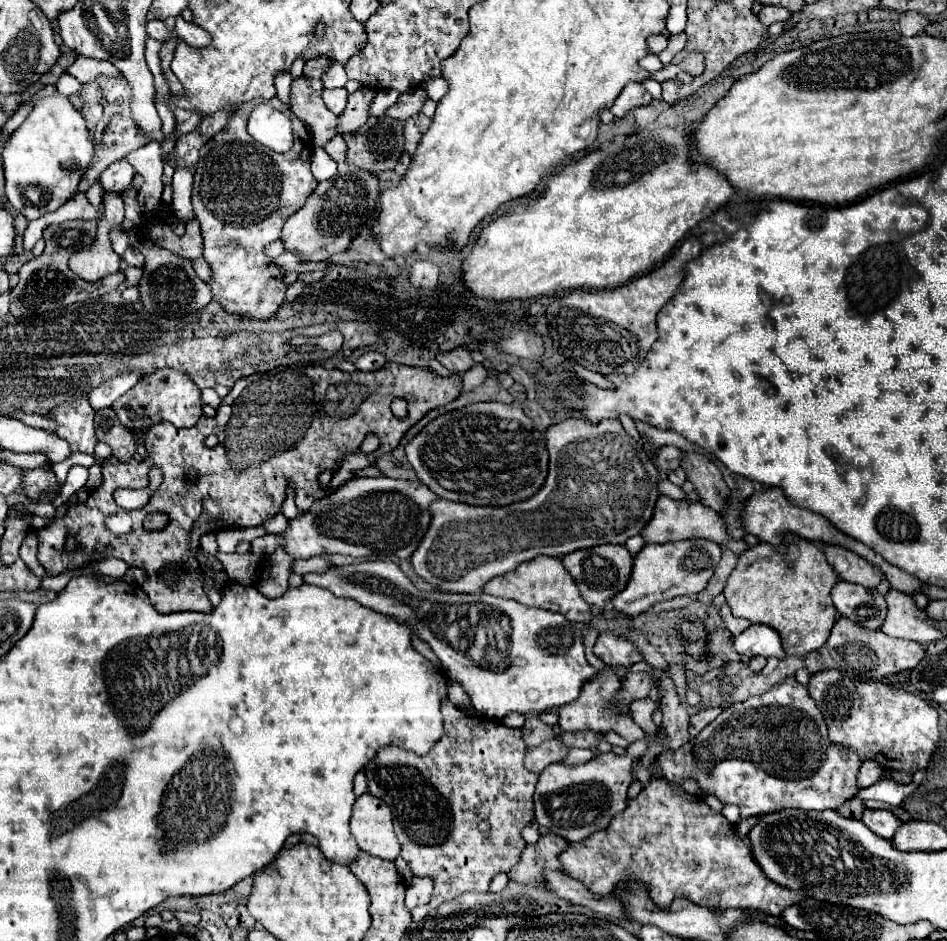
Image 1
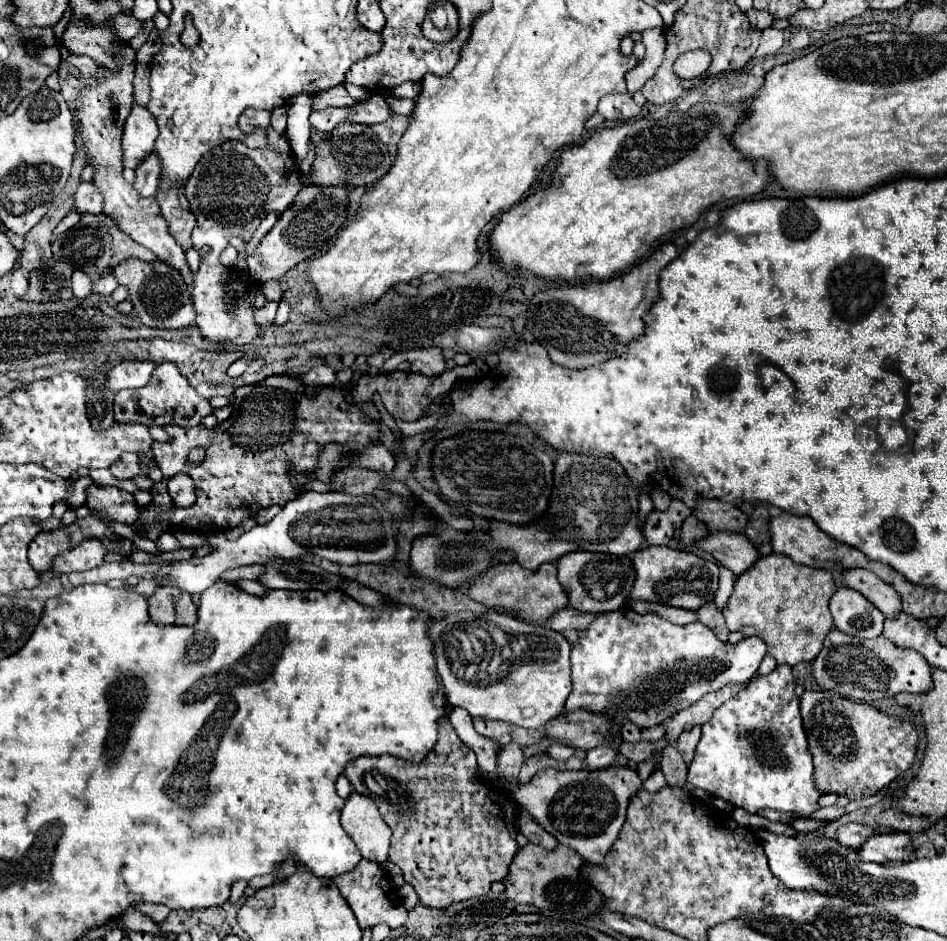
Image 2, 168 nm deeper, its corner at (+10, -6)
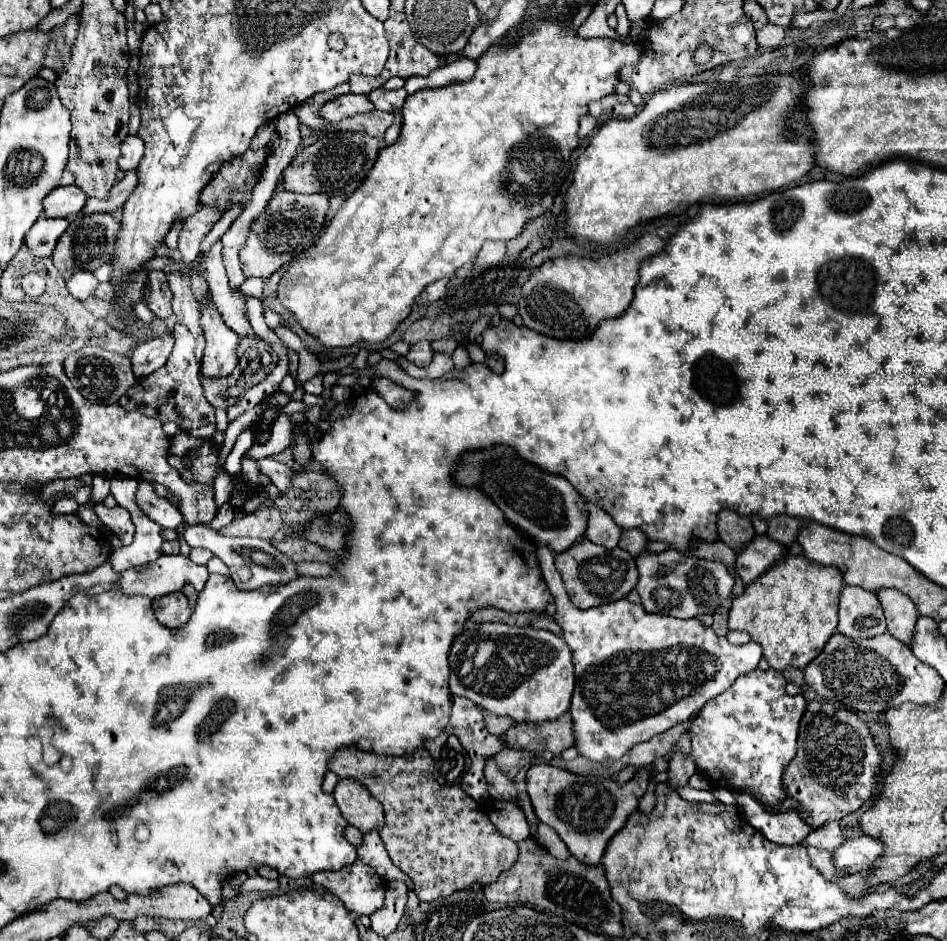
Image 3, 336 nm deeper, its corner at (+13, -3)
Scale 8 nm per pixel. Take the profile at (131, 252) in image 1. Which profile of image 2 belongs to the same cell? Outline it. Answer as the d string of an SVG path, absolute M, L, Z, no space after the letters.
M111 272L109 276L105 276L105 278L101 278L101 280L97 280L97 282L93 284L93 292L105 296L105 294L111 294L117 286L119 286L119 282L113 272Z

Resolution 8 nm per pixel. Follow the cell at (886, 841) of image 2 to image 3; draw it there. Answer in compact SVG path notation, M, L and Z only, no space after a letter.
M862 835L844 841L832 853L832 863L836 867L836 873L844 877L844 875L866 871L880 853L882 853L882 843L878 843L878 839L870 839Z

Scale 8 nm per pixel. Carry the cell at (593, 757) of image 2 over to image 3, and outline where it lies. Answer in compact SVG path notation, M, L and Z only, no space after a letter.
M538 545L538 559L546 585L554 595L554 619L560 627L564 627L562 633L568 647L572 649L576 675L576 689L570 705L574 723L574 747L580 755L592 761L620 759L636 743L650 741L652 737L666 733L678 723L690 721L706 705L706 701L730 689L740 675L754 671L762 659L762 647L754 641L746 645L732 645L726 637L718 637L712 627L704 627L698 619L650 615L628 599L596 605L590 609L578 609L562 587L562 577L554 567L554 553L548 547Z

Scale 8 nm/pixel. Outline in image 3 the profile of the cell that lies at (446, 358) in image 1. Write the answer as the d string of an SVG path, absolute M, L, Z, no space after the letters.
M418 341L418 343L414 343L414 345L410 347L406 359L412 361L414 365L418 365L418 367L426 367L426 365L430 365L432 355L434 355L434 353L432 353L430 343L428 343L428 341Z

